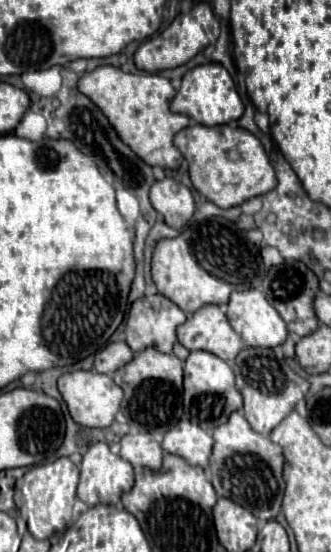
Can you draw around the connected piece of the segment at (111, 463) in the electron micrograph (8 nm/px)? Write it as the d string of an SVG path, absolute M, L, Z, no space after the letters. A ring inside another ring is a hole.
M107 442L89 446L81 464L81 480L77 496L87 506L117 504L119 498L133 488L133 466L113 454Z

